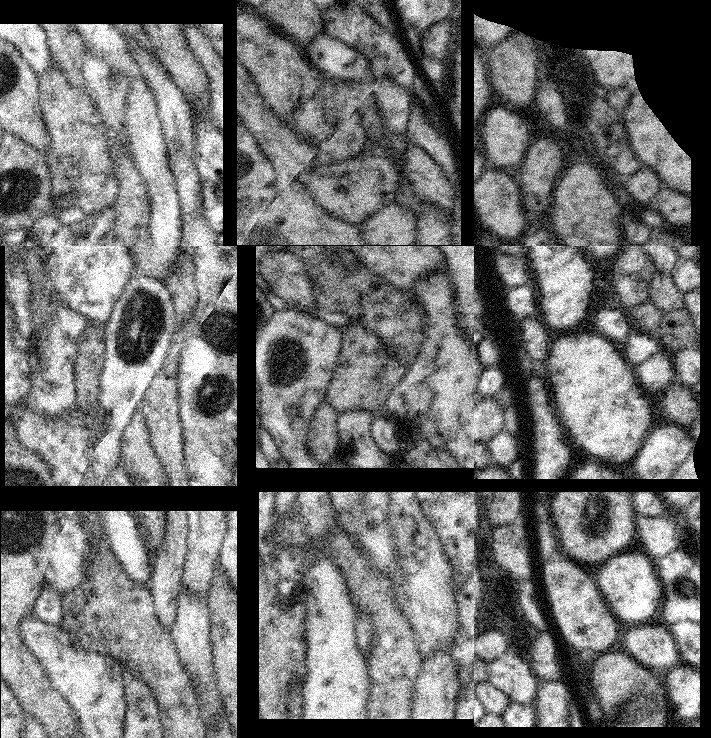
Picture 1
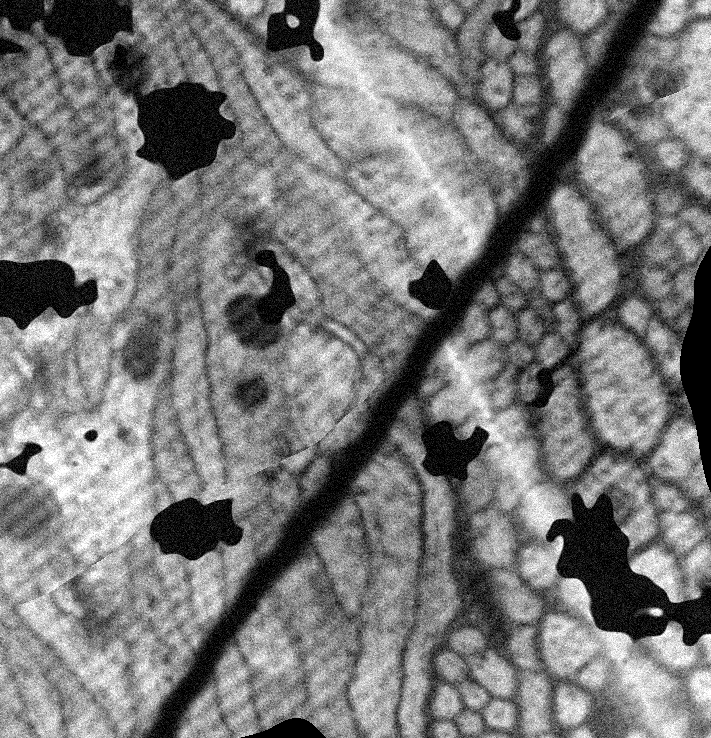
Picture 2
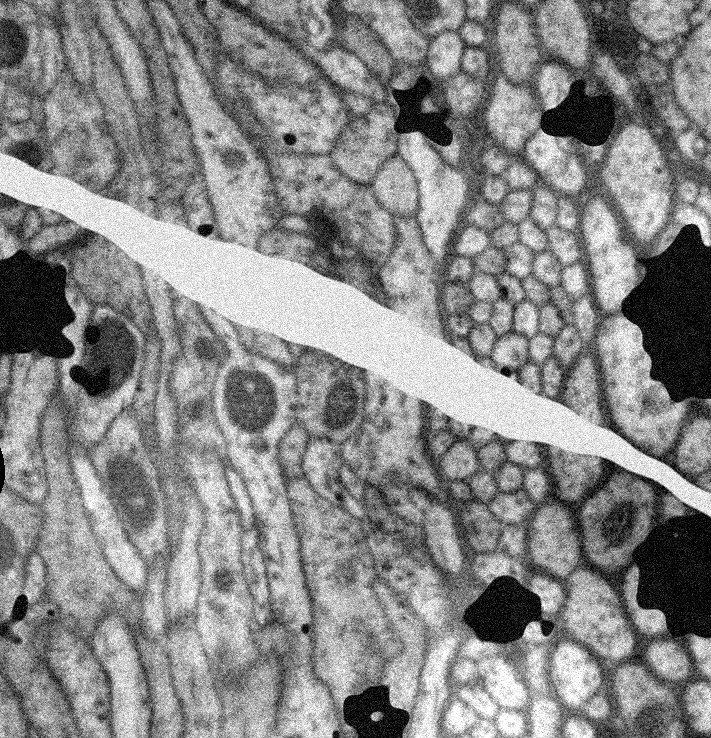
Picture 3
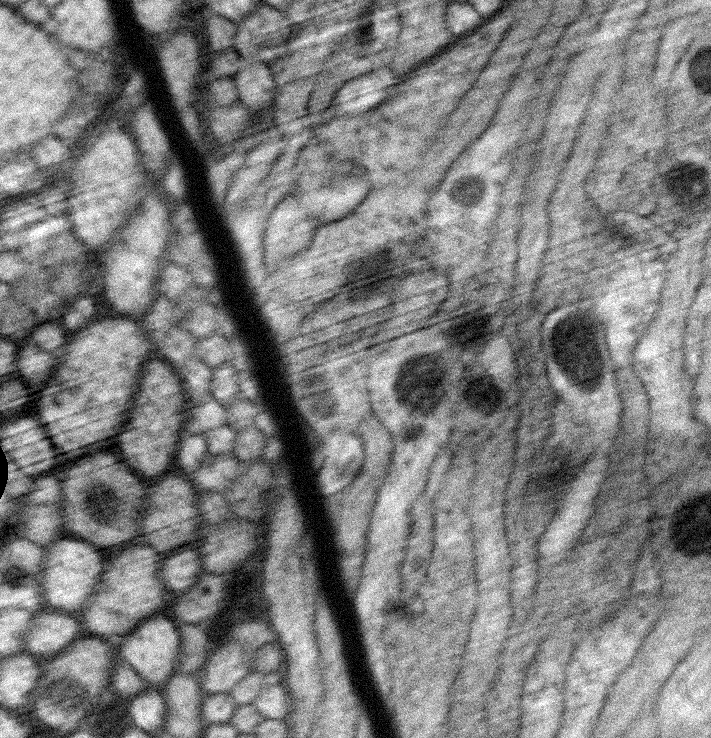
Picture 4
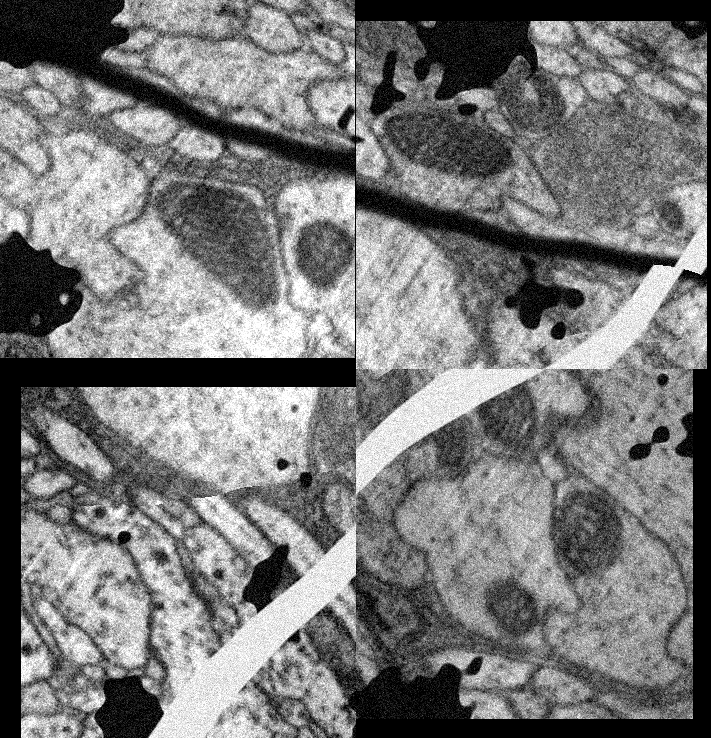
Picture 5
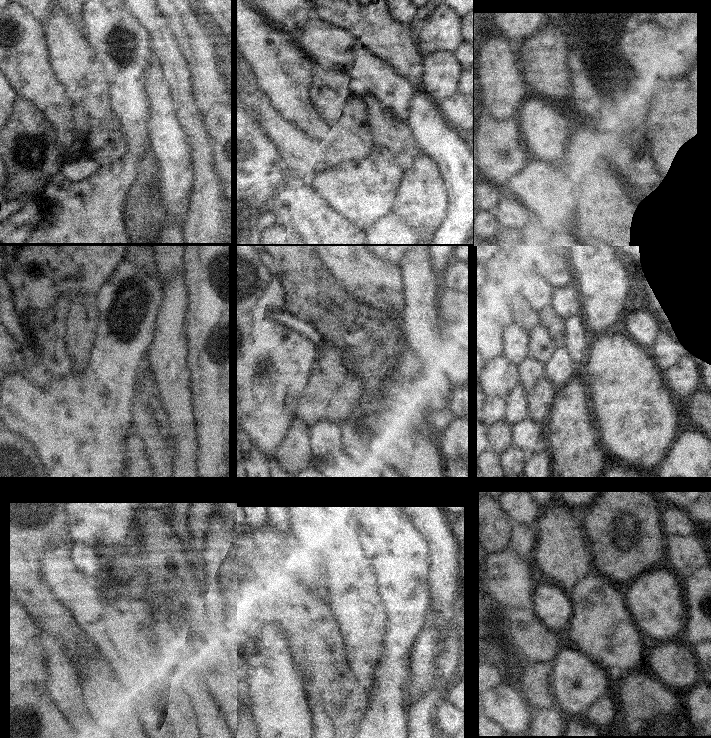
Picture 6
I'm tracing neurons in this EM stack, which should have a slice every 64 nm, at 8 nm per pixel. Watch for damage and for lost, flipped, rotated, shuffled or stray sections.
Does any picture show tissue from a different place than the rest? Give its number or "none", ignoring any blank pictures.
5

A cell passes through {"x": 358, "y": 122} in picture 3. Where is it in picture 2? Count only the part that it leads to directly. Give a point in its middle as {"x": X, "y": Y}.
{"x": 400, "y": 184}

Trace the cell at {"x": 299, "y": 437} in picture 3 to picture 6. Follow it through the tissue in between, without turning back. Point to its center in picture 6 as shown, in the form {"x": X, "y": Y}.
{"x": 294, "y": 454}

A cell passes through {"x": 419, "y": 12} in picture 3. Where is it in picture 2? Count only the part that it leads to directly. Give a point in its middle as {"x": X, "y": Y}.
{"x": 499, "y": 41}

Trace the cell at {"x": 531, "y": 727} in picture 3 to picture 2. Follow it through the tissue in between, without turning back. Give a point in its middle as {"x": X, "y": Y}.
{"x": 535, "y": 702}

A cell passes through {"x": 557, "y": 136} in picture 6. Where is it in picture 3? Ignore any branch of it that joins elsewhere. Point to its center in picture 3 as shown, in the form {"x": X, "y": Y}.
{"x": 559, "y": 92}

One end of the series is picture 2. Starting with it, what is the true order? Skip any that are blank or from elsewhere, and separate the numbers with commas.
2, 6, 1, 4, 3

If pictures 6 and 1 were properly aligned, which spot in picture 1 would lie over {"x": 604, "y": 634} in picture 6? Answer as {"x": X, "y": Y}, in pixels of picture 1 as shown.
{"x": 579, "y": 614}

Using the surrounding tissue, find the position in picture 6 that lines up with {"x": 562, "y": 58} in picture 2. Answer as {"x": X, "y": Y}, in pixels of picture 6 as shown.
{"x": 498, "y": 61}

